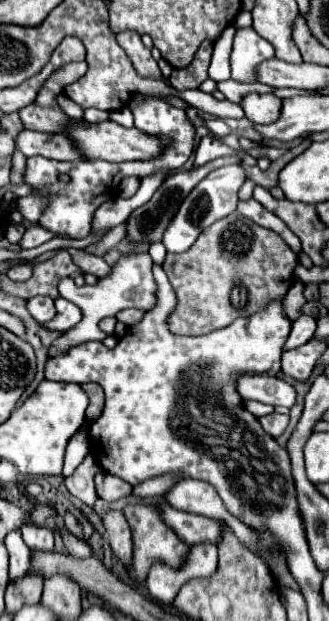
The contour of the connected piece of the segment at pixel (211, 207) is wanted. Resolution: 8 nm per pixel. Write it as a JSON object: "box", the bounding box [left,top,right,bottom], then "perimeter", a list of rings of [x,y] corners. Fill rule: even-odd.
{"box":[164,164,246,252],"perimeter":[[[234,164],[234,166],[224,166],[220,170],[210,172],[192,192],[190,196],[186,196],[178,208],[178,212],[174,214],[172,222],[166,226],[164,232],[164,246],[168,252],[184,252],[186,248],[192,246],[192,242],[198,238],[198,234],[208,228],[212,222],[226,218],[228,214],[232,214],[236,210],[238,204],[238,190],[244,184],[246,174],[244,168]]]}

